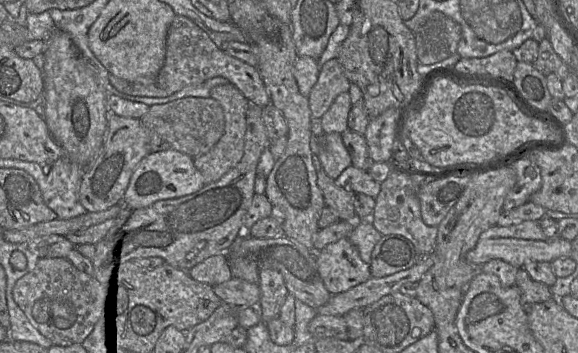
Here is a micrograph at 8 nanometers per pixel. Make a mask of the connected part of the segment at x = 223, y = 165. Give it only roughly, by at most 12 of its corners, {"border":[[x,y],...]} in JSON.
{"border":[[230,82],[213,87],[225,128],[194,159],[205,185],[243,157],[249,100]]}

